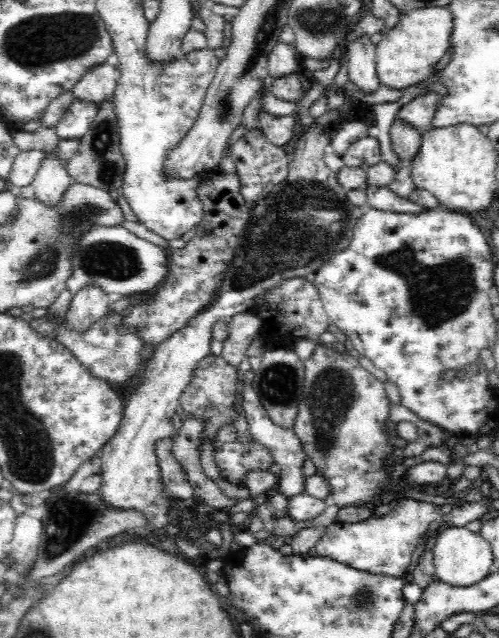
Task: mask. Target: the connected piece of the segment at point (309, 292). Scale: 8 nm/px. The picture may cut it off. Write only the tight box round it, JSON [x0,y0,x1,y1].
[246,278,330,348]

